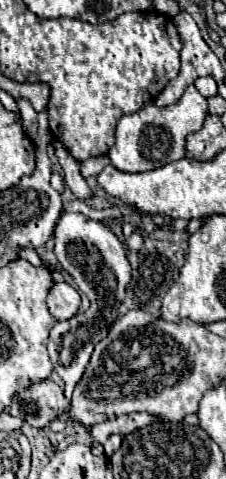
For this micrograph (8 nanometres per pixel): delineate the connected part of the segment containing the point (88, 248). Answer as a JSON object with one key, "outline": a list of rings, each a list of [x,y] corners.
{"outline":[[[64,212],[58,220],[54,236],[56,236],[54,252],[62,270],[66,270],[74,278],[80,278],[74,282],[90,298],[90,308],[82,316],[76,316],[78,322],[56,322],[54,328],[50,330],[50,340],[48,340],[50,360],[58,376],[64,380],[64,394],[68,394],[70,398],[76,382],[84,374],[84,368],[88,364],[88,358],[96,342],[106,338],[112,322],[116,320],[118,306],[124,300],[124,290],[130,284],[132,276],[130,276],[130,262],[126,258],[122,242],[114,236],[114,232],[106,224],[94,222],[84,214]]]}

